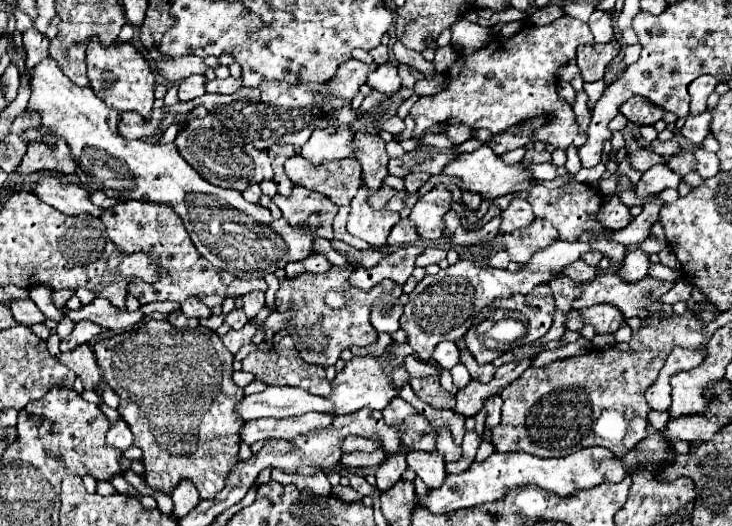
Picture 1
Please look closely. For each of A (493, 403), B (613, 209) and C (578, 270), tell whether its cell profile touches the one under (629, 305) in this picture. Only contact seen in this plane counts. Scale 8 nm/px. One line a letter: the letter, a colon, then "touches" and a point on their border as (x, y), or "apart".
A: apart
B: apart
C: touches (590, 281)

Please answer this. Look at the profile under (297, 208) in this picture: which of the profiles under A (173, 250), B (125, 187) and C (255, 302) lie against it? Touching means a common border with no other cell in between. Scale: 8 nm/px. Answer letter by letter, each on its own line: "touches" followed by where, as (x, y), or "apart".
A: apart
B: touches (290, 224)
C: apart

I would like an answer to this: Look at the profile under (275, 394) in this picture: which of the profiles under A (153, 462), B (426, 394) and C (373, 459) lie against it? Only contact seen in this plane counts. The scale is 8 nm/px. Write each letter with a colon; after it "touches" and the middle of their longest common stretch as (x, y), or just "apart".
A: touches (236, 412)
B: apart
C: apart

